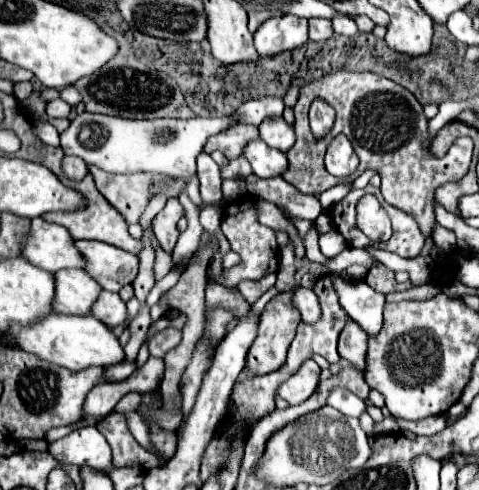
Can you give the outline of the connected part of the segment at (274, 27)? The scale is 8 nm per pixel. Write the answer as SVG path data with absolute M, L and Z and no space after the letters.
M280 16L266 20L254 34L260 56L276 56L296 50L308 42L308 20L298 16Z

